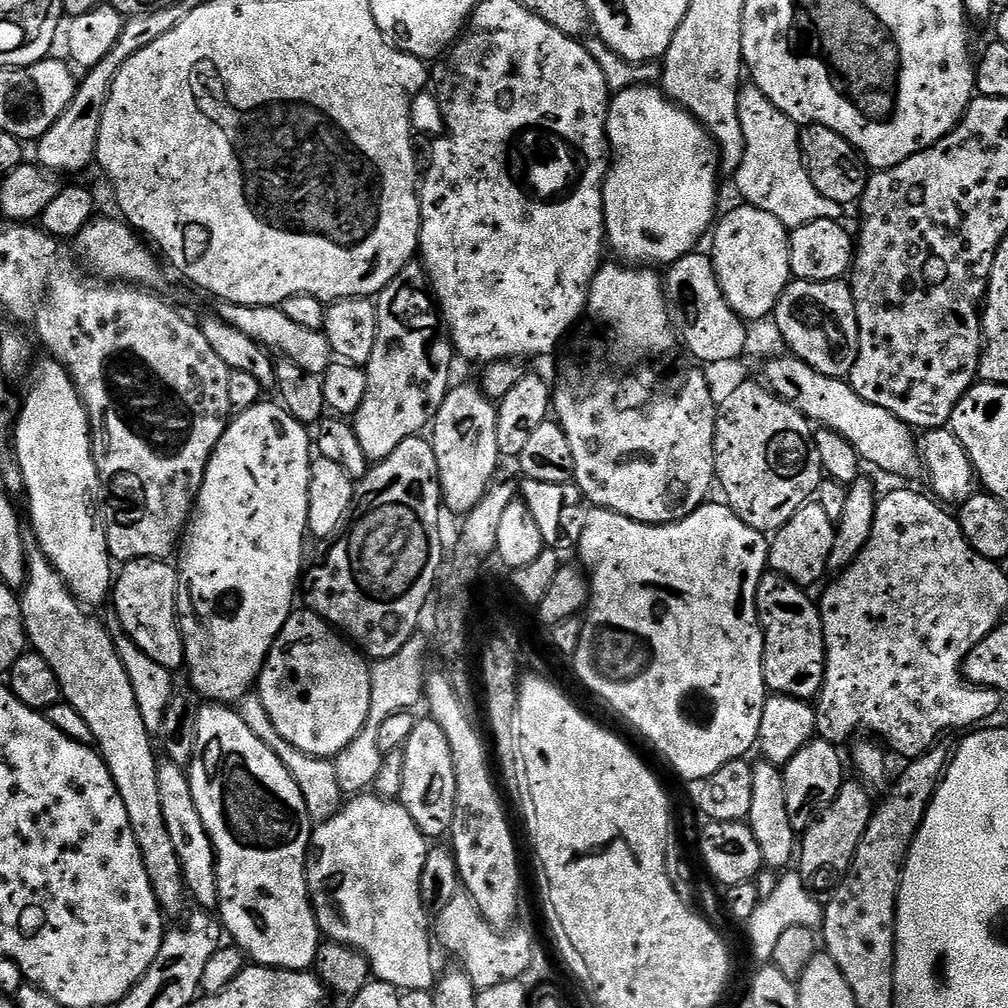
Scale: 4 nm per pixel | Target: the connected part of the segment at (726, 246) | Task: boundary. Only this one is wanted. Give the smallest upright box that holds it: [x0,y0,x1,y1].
[711,207,793,321]

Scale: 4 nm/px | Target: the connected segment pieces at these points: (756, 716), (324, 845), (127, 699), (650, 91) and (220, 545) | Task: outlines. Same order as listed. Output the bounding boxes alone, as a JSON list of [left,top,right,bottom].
[[570,502,769,784],[308,794,438,992],[19,552,186,913],[604,86,718,266],[176,402,314,705]]

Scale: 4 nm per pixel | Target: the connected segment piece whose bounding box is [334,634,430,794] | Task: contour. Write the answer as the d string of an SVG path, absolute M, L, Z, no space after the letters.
M423 635L411 636L398 650L396 656L391 656L385 660L377 660L371 665L372 677L370 678L370 712L366 714L366 726L334 758L336 770L338 772L338 786L342 786L345 794L360 794L371 789L378 778L378 770L382 770L382 762L385 753L380 751L378 734L382 734L382 725L390 714L398 714L415 709L416 703L421 703L424 682L426 679L426 667L424 668L424 655L430 650L430 644L422 638Z

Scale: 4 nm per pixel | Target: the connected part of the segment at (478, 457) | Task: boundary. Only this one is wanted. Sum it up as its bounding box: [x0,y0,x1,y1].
[430,383,502,514]

